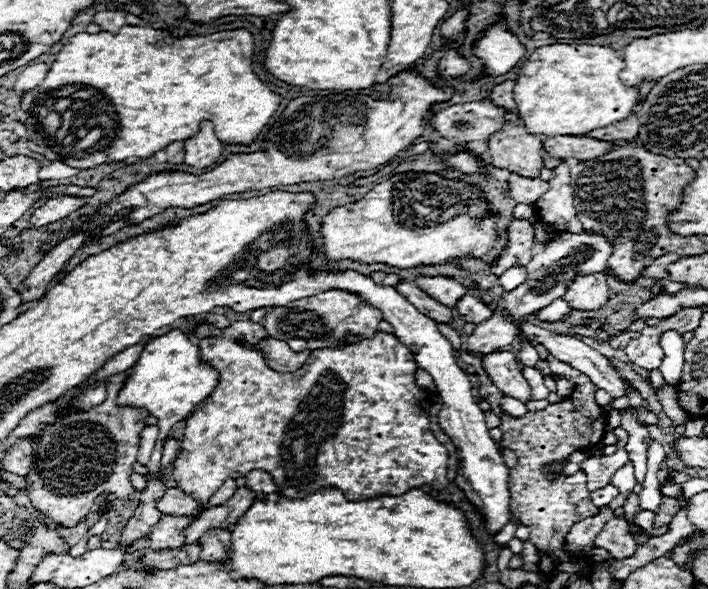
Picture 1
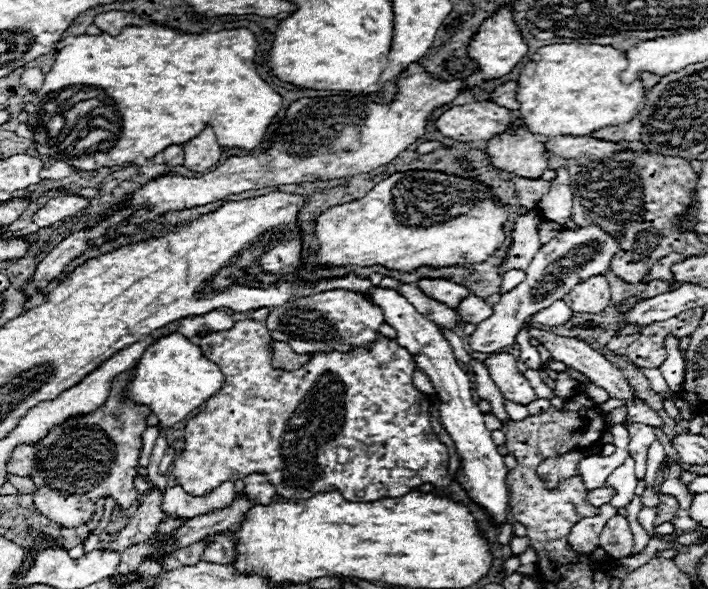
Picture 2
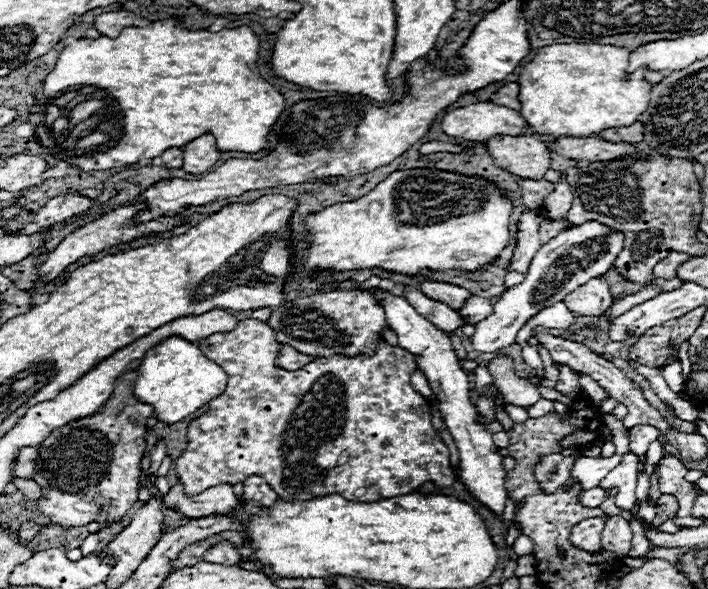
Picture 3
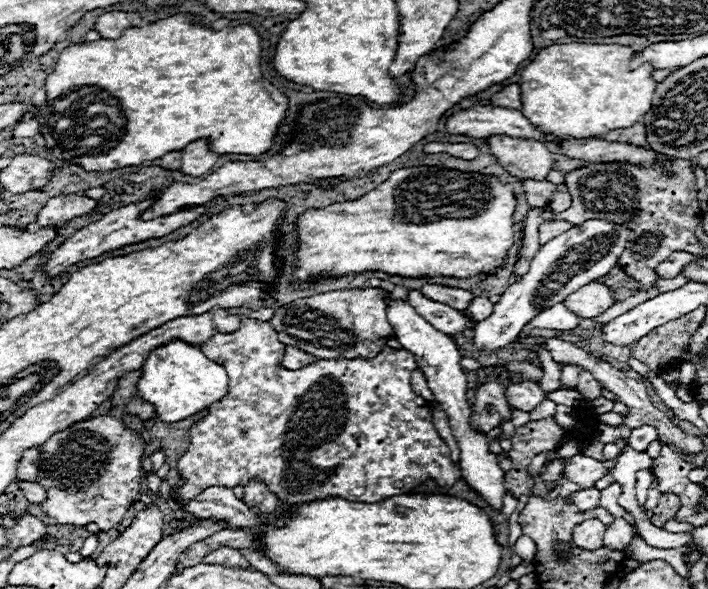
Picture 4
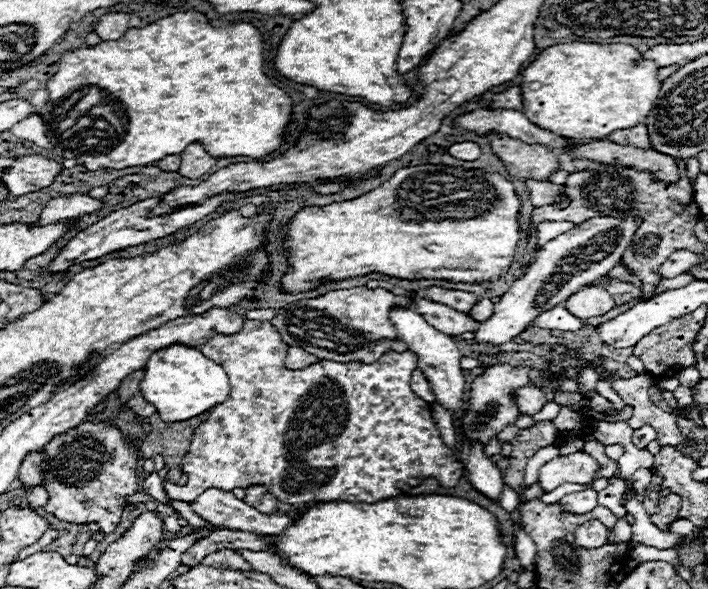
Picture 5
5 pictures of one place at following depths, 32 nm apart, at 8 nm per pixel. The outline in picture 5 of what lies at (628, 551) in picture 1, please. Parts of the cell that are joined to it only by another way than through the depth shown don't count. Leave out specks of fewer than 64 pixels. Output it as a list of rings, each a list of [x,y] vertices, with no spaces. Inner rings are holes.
[[[618,518],[616,528],[614,528],[614,532],[608,536],[608,540],[630,540],[630,538],[632,538],[632,526],[630,526],[624,518]]]

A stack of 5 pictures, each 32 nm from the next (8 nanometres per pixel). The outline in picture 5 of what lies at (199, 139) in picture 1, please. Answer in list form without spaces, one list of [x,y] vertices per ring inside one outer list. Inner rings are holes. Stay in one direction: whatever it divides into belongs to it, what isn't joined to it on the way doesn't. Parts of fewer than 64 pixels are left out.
[[[200,142],[190,144],[184,150],[184,154],[180,154],[180,158],[182,158],[182,162],[180,162],[178,174],[184,178],[190,178],[190,180],[198,180],[216,164],[216,158],[208,156],[208,152],[204,150],[204,146]]]

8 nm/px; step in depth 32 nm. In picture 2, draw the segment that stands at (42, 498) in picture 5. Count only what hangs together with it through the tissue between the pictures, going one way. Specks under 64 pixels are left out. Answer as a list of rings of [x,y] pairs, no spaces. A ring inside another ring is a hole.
[[[8,474],[8,478],[18,488],[18,492],[22,492],[22,494],[34,494],[36,486],[34,486],[34,482],[30,478],[20,478],[20,476],[14,476],[14,474]]]

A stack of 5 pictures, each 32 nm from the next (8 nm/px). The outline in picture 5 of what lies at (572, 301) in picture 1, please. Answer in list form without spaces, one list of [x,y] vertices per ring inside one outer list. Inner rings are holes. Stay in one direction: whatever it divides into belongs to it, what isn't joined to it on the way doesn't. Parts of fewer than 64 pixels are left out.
[[[584,286],[576,294],[572,294],[564,304],[570,314],[582,320],[592,316],[604,316],[616,306],[612,296],[602,286]]]

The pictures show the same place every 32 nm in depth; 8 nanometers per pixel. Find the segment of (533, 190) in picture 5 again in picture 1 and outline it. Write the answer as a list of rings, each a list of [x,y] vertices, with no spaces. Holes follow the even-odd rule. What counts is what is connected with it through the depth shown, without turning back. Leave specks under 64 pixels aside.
[[[510,174],[508,176],[508,182],[510,182],[510,196],[518,202],[518,204],[528,204],[528,206],[534,206],[534,202],[548,192],[548,182],[536,178],[536,180],[530,180],[530,178],[524,178],[524,176],[518,176],[518,174]]]

